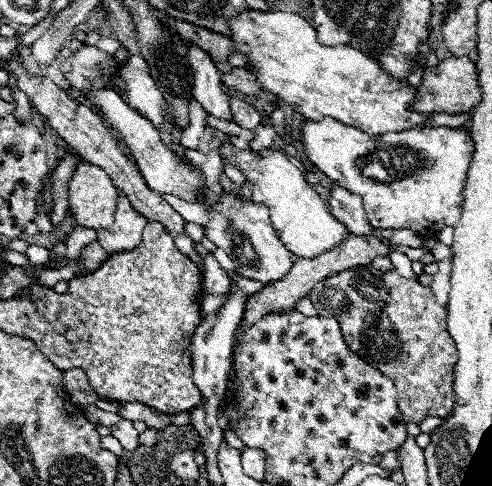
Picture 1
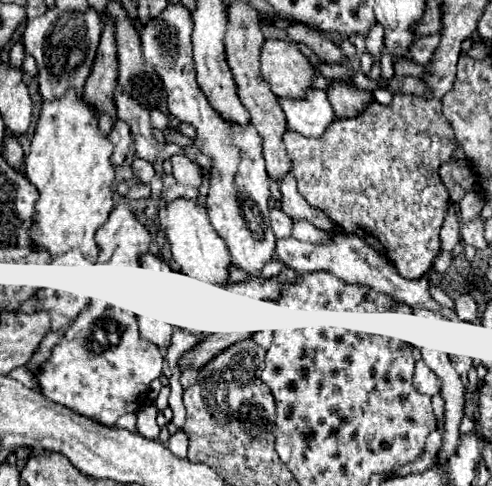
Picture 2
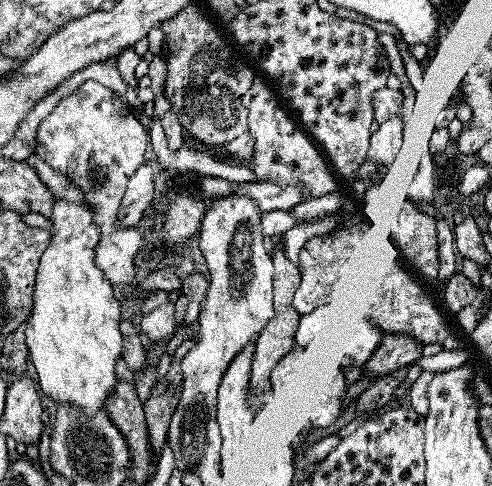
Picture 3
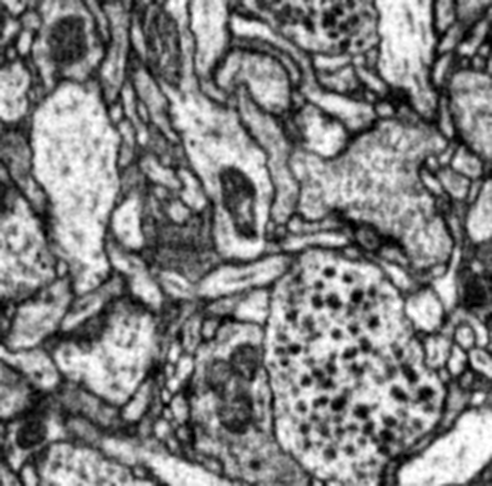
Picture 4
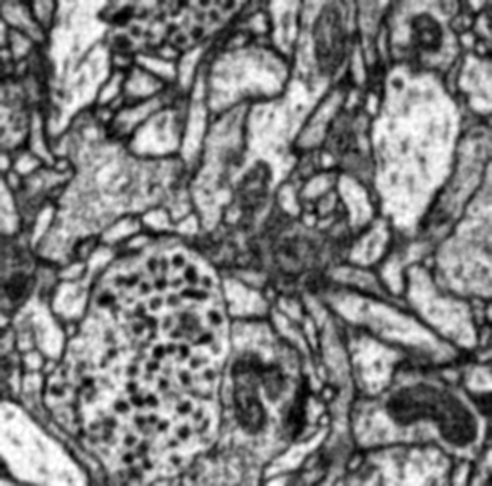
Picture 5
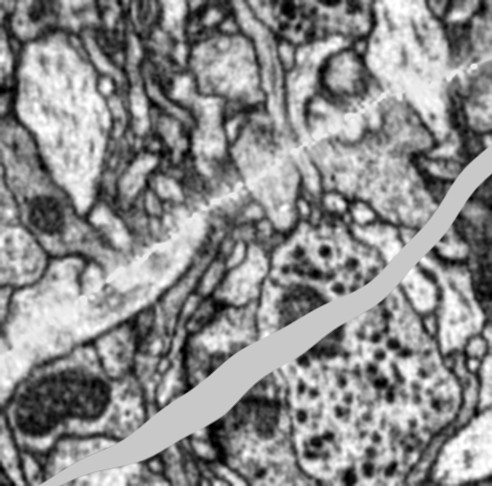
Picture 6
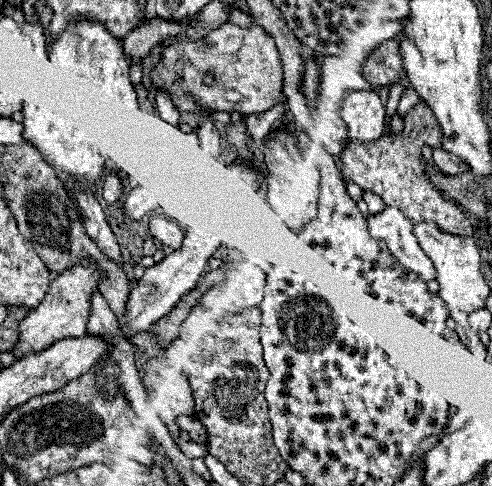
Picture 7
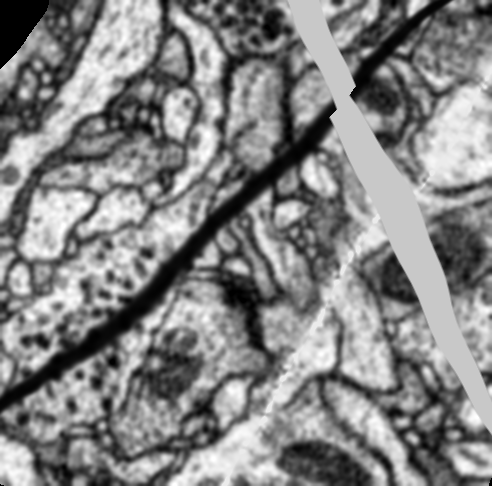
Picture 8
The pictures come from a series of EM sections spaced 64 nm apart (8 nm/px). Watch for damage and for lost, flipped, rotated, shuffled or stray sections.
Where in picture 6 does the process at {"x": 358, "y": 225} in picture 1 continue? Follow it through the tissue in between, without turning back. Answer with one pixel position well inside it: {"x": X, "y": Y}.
{"x": 102, "y": 217}

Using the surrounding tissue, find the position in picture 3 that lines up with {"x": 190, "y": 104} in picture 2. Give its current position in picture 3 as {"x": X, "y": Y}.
{"x": 207, "y": 365}

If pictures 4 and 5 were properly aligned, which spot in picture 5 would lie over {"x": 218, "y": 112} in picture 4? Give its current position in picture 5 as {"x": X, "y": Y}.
{"x": 273, "y": 112}

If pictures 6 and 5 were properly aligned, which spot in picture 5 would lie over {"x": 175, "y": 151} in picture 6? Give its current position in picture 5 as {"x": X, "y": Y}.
{"x": 302, "y": 160}

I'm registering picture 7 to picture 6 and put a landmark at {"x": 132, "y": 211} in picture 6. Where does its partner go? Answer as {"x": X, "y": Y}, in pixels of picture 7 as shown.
{"x": 129, "y": 240}

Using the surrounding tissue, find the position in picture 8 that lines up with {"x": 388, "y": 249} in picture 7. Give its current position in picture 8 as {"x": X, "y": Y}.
{"x": 122, "y": 233}

